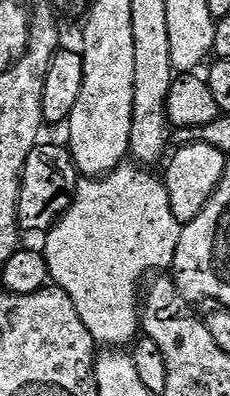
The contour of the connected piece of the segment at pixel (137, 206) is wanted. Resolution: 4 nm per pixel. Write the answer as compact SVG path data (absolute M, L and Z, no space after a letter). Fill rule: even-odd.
M125 161L108 175L82 178L73 195L73 204L44 236L43 254L50 280L71 297L94 340L113 349L125 345L121 343L132 344L138 338L142 330L143 284L154 273L168 272L173 266L175 249L179 249L182 224L171 213L171 197L164 182L149 171L152 170L136 162Z

